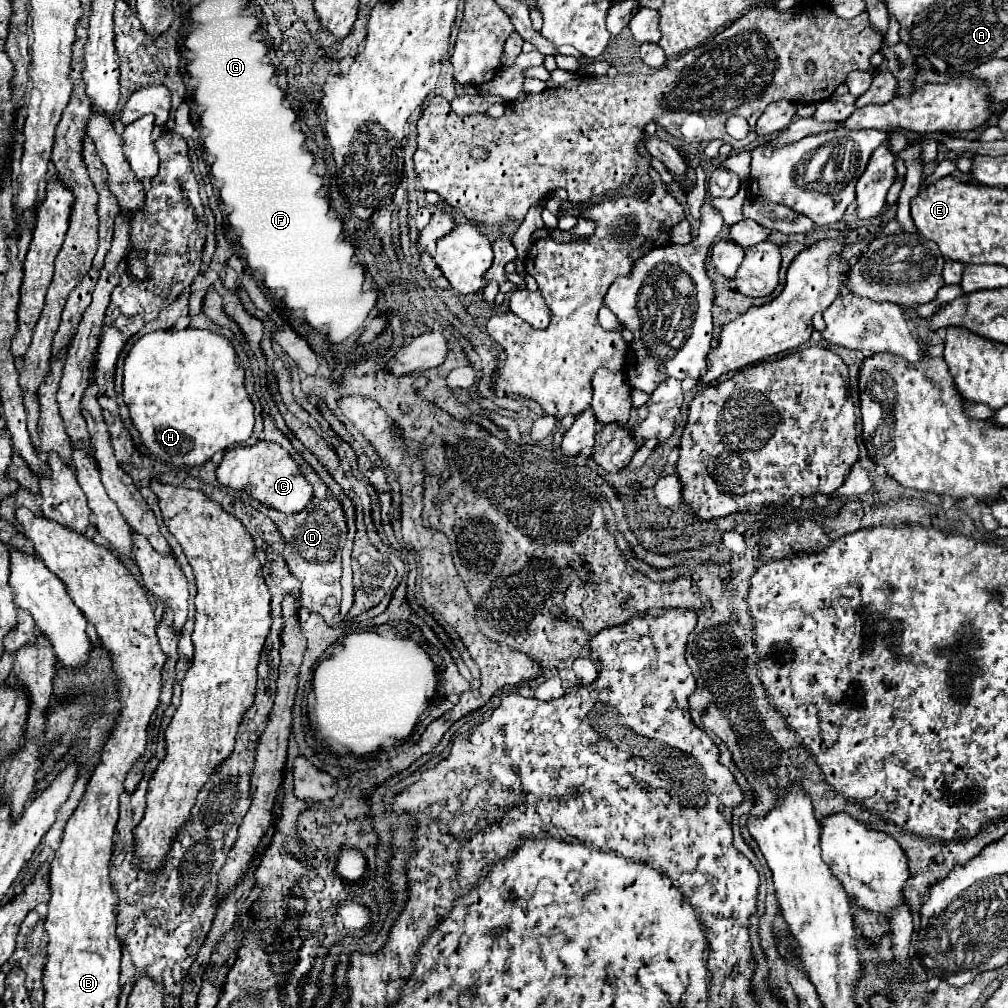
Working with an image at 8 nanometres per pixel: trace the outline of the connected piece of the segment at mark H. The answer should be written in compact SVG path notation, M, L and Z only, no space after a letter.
M192 327L182 329L182 331L164 329L164 331L150 331L142 339L138 339L136 345L130 349L130 353L126 357L126 363L124 363L124 403L130 409L132 423L140 431L140 437L142 437L144 445L148 447L148 451L156 459L172 463L176 467L180 467L180 465L190 465L190 467L192 465L202 465L202 463L210 461L214 453L224 451L228 447L234 447L234 445L246 441L252 435L252 429L254 429L254 405L252 405L252 401L250 401L250 397L246 393L246 387L244 387L244 369L238 365L238 355L236 355L236 351L232 347L232 341L226 339L224 335L208 331L208 329L192 329Z

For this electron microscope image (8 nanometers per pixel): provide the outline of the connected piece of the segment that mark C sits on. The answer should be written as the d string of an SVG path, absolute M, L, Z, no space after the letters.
M258 441L250 447L234 447L224 453L224 459L216 471L218 481L232 489L242 489L260 503L274 507L282 513L298 513L312 499L312 485L302 475L298 463L286 449L272 441Z

